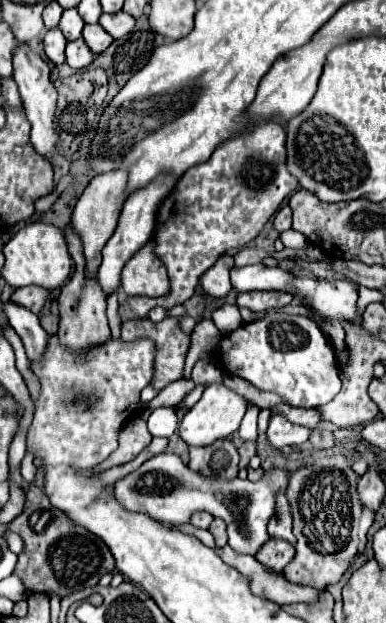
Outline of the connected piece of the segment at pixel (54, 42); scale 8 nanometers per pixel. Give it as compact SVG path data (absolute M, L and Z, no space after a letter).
M59 28L49 30L49 32L45 34L43 44L45 44L45 54L47 54L47 58L49 58L53 64L63 64L63 62L65 62L65 44L67 44L67 40L65 40L65 36L61 34Z

